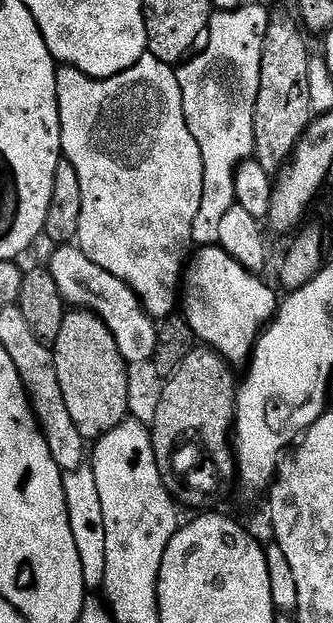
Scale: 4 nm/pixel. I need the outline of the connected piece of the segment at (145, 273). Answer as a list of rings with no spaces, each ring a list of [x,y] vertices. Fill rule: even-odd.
[[[144,54],[133,66],[98,80],[65,64],[55,69],[55,89],[61,156],[71,163],[81,186],[78,248],[97,266],[129,285],[153,318],[172,315],[189,256],[187,248],[192,247],[193,214],[201,202],[201,150],[185,126],[175,68]]]

